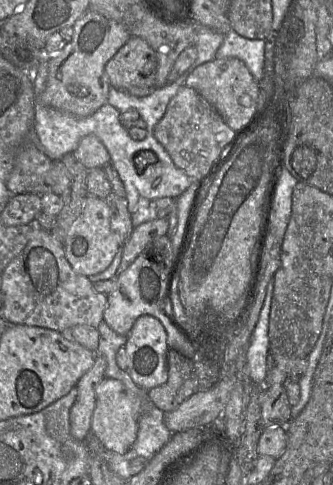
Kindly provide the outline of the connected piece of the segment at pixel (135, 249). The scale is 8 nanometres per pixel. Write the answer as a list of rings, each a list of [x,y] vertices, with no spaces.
[[[168,218],[148,221],[135,227],[128,243],[124,247],[117,275],[123,273],[155,238],[166,235],[167,231]]]

